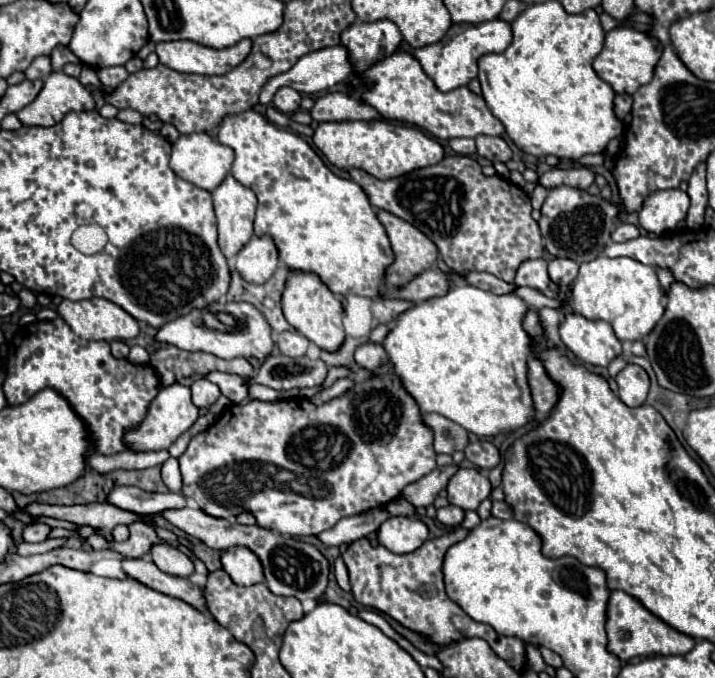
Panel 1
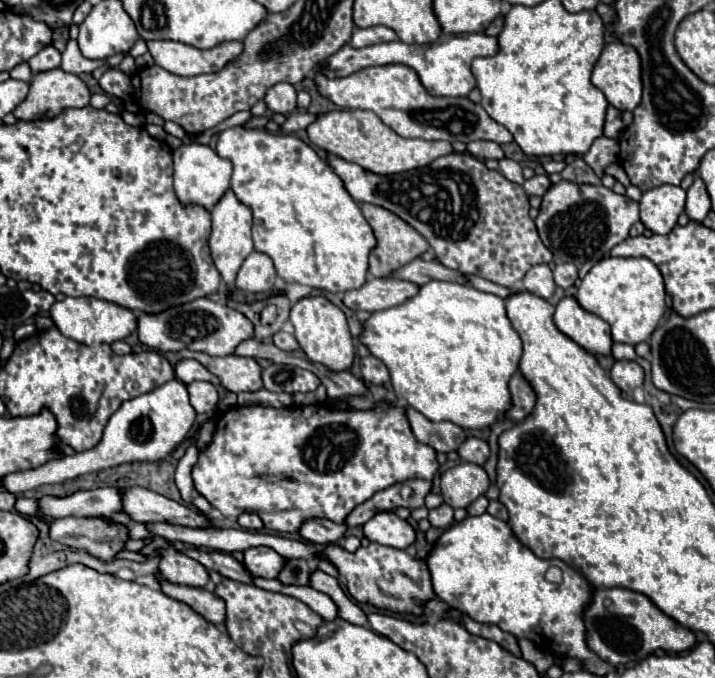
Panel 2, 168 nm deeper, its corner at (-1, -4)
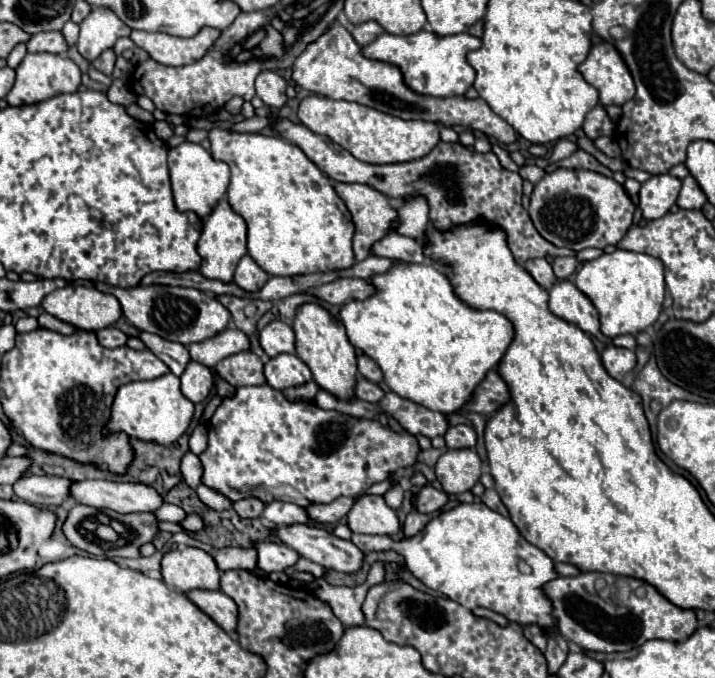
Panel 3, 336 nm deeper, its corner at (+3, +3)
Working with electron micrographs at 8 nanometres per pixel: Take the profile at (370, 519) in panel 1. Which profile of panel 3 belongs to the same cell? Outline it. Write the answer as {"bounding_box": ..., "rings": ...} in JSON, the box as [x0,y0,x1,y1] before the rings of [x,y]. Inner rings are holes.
{"bounding_box":[264,500,312,524],"rings":[[[274,500],[270,504],[266,504],[264,510],[264,518],[272,524],[312,524],[312,520],[306,516],[306,510],[292,504],[292,502],[282,502],[282,500]]]}

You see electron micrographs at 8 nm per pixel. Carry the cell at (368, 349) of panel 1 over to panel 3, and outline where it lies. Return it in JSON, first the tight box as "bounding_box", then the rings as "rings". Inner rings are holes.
{"bounding_box":[358,354,382,384],"rings":[[[364,354],[358,358],[358,372],[360,372],[366,380],[370,380],[370,382],[376,382],[376,384],[382,382],[382,370],[378,368],[378,364],[376,364],[374,360],[370,360],[370,358],[364,356]]]}

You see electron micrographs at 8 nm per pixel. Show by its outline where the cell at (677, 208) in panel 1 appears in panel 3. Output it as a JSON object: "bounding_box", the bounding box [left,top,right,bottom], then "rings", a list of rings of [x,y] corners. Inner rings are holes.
{"bounding_box":[640,174,682,220],"rings":[[[656,174],[640,188],[640,210],[646,220],[662,218],[676,202],[682,182],[670,174]]]}

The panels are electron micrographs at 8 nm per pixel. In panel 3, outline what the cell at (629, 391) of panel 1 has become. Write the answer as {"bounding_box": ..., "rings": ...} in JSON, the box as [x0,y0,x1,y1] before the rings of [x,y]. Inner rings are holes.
{"bounding_box":[602,346,636,380],"rings":[[[608,346],[602,352],[602,364],[604,364],[606,372],[612,378],[622,380],[628,372],[634,370],[634,366],[636,366],[636,354],[634,354],[634,350],[628,350],[628,348]]]}

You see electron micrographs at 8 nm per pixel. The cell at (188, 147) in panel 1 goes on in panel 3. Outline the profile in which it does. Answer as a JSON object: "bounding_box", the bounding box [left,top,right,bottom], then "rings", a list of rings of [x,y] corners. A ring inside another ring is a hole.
{"bounding_box":[168,142,230,218],"rings":[[[182,142],[180,146],[168,150],[168,166],[170,169],[170,182],[176,208],[180,212],[194,212],[198,218],[206,218],[216,204],[224,198],[228,182],[230,182],[230,168],[224,162],[218,162],[204,150],[200,144]]]}

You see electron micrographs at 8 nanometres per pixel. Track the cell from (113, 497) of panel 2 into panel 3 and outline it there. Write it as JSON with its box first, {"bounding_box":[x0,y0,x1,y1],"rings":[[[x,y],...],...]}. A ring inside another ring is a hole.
{"bounding_box":[14,476,70,506],"rings":[[[22,476],[14,482],[14,494],[20,500],[38,506],[58,506],[62,504],[70,492],[70,480],[56,478],[56,476]]]}

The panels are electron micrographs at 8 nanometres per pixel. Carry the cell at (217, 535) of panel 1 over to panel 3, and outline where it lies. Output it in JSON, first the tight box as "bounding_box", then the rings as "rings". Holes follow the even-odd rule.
{"bounding_box":[70,480,162,514],"rings":[[[82,480],[70,484],[70,500],[94,508],[110,508],[122,514],[128,512],[156,512],[162,498],[146,484],[128,484],[112,480]]]}

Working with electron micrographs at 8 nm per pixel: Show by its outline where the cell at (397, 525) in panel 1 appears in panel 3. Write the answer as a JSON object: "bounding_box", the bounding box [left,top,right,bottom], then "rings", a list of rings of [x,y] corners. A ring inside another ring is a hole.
{"bounding_box":[346,494,400,536],"rings":[[[360,494],[346,514],[348,528],[360,534],[384,534],[392,536],[400,530],[396,512],[384,502],[382,496]]]}

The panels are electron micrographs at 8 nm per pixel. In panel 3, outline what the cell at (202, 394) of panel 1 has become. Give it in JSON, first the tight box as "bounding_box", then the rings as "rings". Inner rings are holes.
{"bounding_box":[180,362,214,404],"rings":[[[188,362],[184,374],[180,376],[182,380],[182,394],[192,400],[194,404],[200,404],[200,402],[206,402],[210,398],[210,392],[212,392],[212,386],[214,386],[214,380],[212,380],[212,372],[210,368],[206,368],[204,364],[200,362]]]}

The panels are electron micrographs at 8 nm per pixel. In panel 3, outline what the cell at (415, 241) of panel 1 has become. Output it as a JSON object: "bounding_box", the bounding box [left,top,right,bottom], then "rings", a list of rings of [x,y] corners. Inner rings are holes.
{"bounding_box":[334,182,396,260],"rings":[[[334,182],[334,190],[344,200],[348,212],[352,214],[352,222],[354,222],[354,228],[356,228],[354,238],[352,238],[354,256],[356,256],[356,260],[364,260],[366,256],[370,256],[370,246],[374,242],[378,242],[382,236],[386,236],[396,226],[396,210],[392,208],[390,200],[384,194],[380,194],[378,190],[374,190],[366,184]]]}

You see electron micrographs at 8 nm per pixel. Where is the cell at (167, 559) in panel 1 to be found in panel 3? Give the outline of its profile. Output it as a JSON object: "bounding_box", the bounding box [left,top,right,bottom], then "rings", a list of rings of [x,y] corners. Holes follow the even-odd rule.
{"bounding_box":[162,548,220,592],"rings":[[[200,548],[170,550],[162,558],[162,578],[178,592],[218,590],[220,576],[214,558]]]}

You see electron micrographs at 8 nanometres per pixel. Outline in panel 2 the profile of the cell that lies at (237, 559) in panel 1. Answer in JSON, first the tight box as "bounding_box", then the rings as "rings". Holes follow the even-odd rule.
{"bounding_box":[244,547,282,579],"rings":[[[252,547],[244,551],[244,569],[254,577],[276,579],[278,567],[282,567],[282,557],[270,547]]]}

